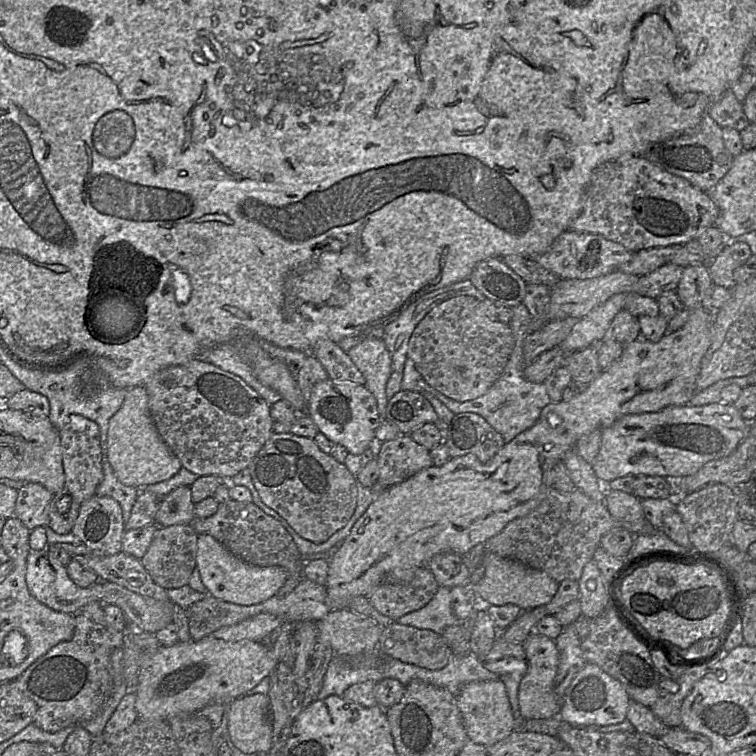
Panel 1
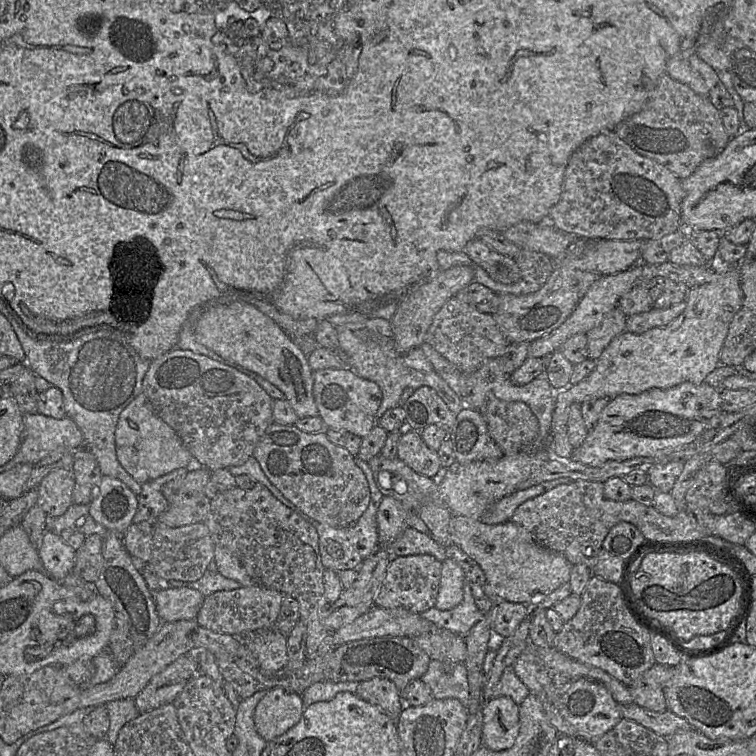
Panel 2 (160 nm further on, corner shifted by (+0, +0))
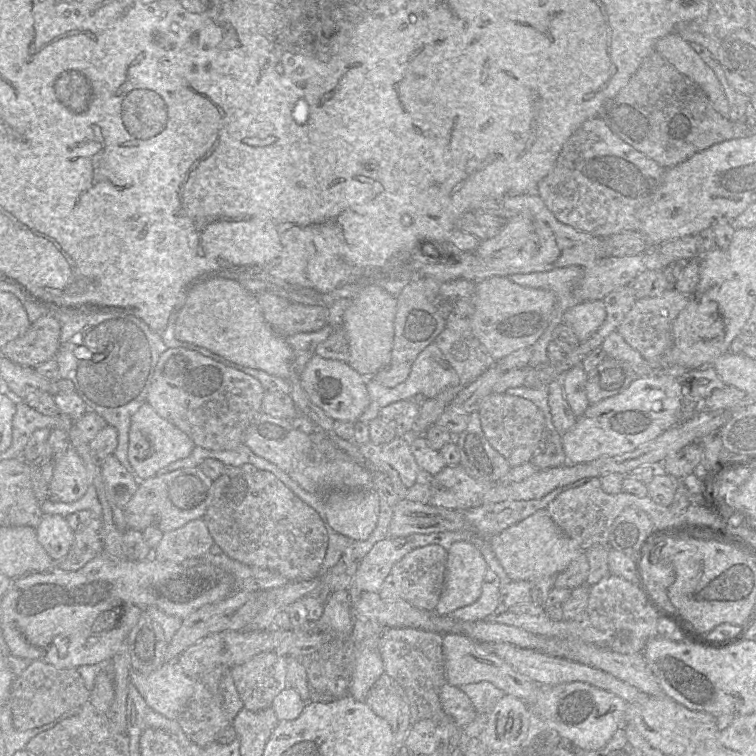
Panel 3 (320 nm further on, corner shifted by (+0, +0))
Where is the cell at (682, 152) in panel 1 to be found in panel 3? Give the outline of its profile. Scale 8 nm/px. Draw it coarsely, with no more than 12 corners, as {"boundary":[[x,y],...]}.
{"boundary":[[656,50],[601,117],[664,168],[734,123]]}

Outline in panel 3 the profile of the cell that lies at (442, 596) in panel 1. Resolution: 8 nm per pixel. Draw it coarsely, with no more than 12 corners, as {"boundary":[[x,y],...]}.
{"boundary":[[500,580],[484,582],[476,602],[447,616],[485,620],[498,607]]}

